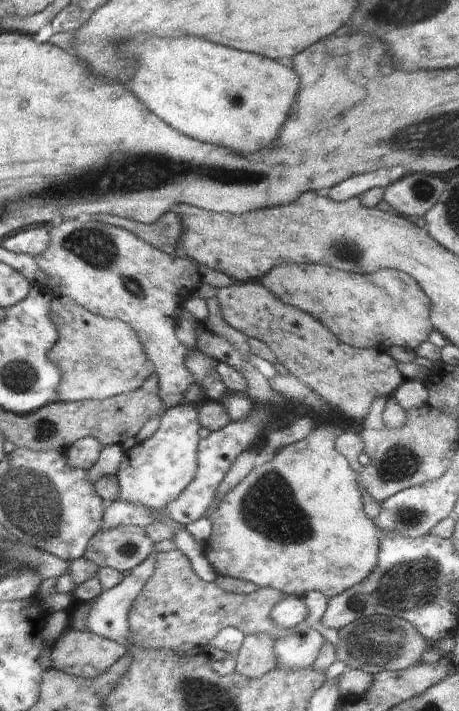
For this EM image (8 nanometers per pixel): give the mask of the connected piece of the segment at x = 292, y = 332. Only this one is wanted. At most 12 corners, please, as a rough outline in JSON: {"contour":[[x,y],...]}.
{"contour":[[260,282],[216,298],[230,326],[350,423],[405,377]]}

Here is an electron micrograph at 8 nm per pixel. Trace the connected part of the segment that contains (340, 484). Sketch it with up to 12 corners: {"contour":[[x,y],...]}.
{"contour":[[318,424],[208,514],[217,575],[338,596],[378,562]]}

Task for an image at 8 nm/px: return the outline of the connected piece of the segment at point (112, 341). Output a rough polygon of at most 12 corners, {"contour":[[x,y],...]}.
{"contour":[[52,296],[60,400],[128,394],[155,372],[126,322]]}

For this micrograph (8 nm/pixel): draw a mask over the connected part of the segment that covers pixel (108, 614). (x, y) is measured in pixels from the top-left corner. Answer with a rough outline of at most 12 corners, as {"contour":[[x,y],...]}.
{"contour":[[156,551],[91,604],[88,631],[133,644],[129,610],[157,565]]}

